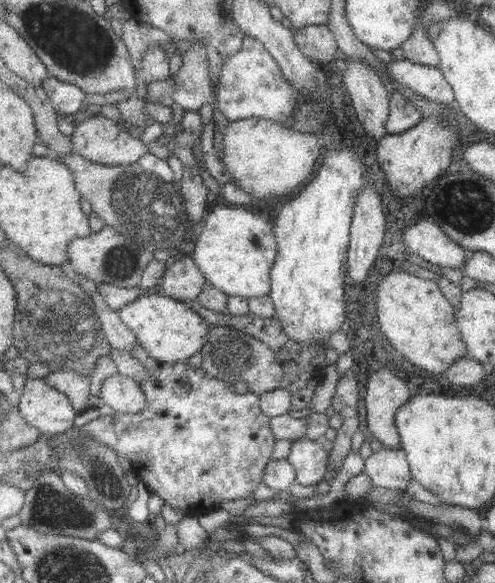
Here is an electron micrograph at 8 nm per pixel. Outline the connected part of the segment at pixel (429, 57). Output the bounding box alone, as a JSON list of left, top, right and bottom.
[401,18,440,67]

